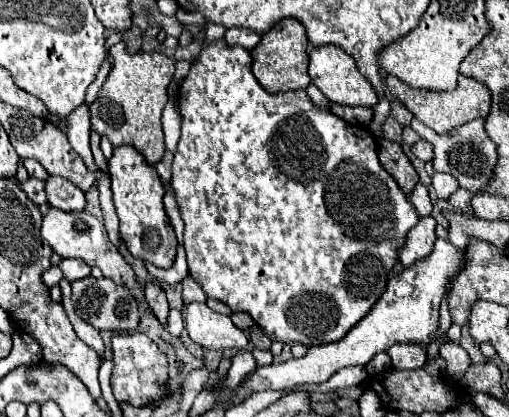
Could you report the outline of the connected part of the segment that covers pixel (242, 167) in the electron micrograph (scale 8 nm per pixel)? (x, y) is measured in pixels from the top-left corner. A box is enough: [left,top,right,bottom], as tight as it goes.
[171,39,419,345]

